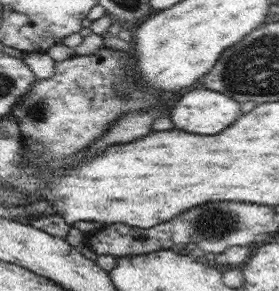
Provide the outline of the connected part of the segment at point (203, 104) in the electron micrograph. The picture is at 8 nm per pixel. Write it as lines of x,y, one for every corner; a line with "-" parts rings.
194,89
186,93
170,111
170,119
178,129
200,135
220,133
240,115
238,101
208,89

